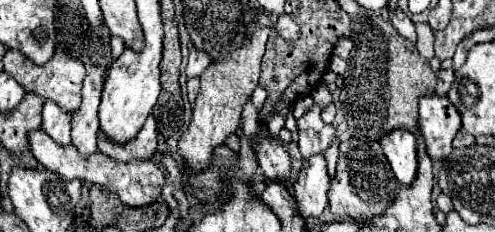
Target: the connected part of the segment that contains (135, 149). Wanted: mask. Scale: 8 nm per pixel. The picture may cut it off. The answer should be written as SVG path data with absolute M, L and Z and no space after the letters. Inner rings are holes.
M150 115L142 127L142 131L130 141L130 143L124 143L124 145L118 145L118 143L110 143L102 133L98 135L98 149L116 159L116 161L122 161L122 163L128 163L128 161L146 161L146 159L152 159L154 153L156 153L156 145L158 145L158 137L156 137L156 121L154 117Z

